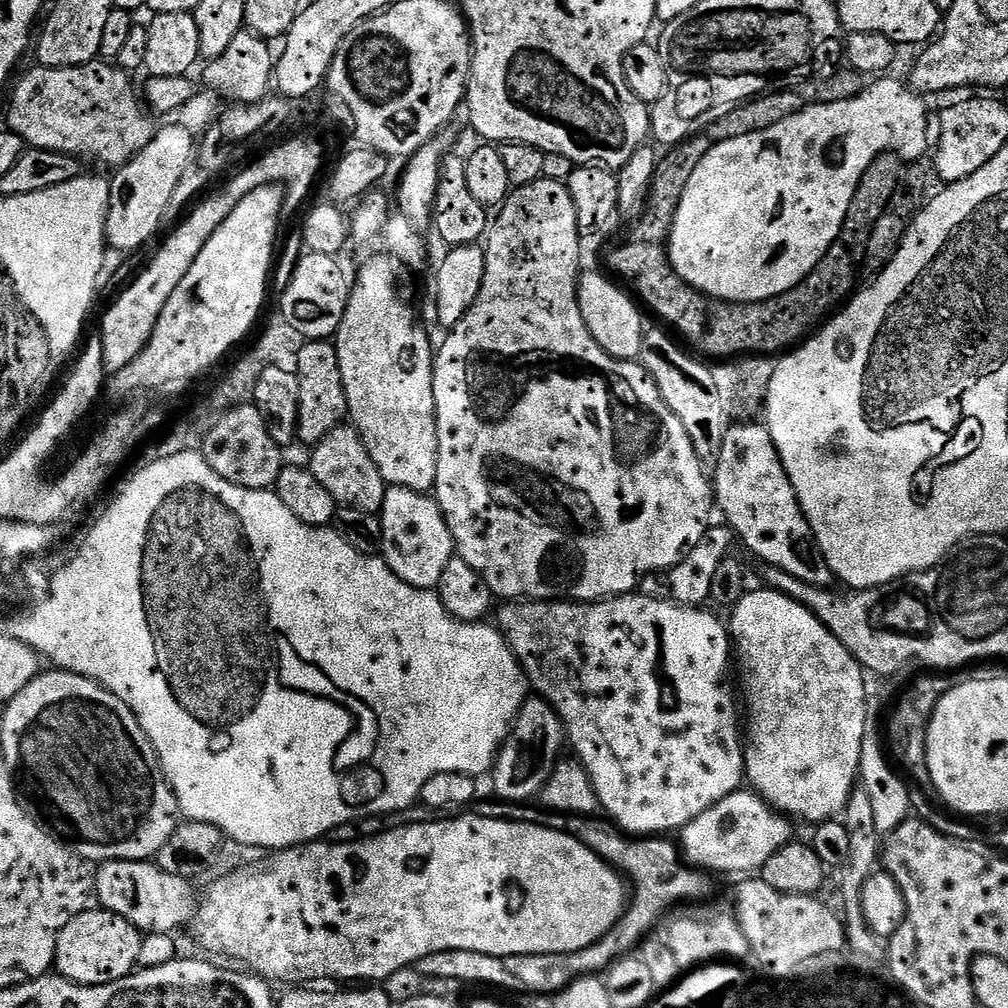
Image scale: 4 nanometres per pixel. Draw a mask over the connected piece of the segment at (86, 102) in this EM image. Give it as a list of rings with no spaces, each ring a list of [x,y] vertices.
[[[93,62],[73,68],[33,68],[33,72],[21,78],[16,89],[11,89],[12,101],[8,104],[7,127],[21,136],[25,145],[58,152],[61,156],[85,156],[88,160],[109,164],[112,170],[119,170],[151,142],[154,135],[152,120],[144,113],[141,93],[140,96],[136,93],[131,78],[122,69],[108,62]]]

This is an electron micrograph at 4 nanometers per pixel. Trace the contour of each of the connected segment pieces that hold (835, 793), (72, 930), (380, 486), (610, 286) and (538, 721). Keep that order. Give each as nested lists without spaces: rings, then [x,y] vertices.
[[[767,586],[761,587],[761,592],[745,591],[739,601],[731,609],[730,639],[734,645],[735,659],[740,659],[740,676],[744,679],[744,696],[748,699],[748,728],[746,724],[746,747],[744,749],[744,775],[751,791],[765,805],[771,806],[777,813],[785,817],[797,816],[800,820],[809,820],[812,826],[835,821],[843,817],[848,810],[848,803],[853,792],[858,788],[860,775],[860,759],[862,758],[863,726],[866,725],[867,704],[870,692],[864,689],[865,669],[860,667],[855,658],[826,630],[826,626],[809,608],[802,606],[797,600],[791,600],[786,594],[775,591]]]
[[[89,910],[78,914],[78,918],[71,920],[61,930],[54,968],[59,975],[73,980],[75,984],[113,984],[137,971],[144,941],[140,929],[125,916],[103,910]]]
[[[341,426],[330,430],[326,438],[319,440],[311,449],[310,470],[326,490],[336,499],[337,505],[361,508],[367,512],[379,513],[384,507],[386,485],[374,458],[366,450],[360,433],[352,426]]]
[[[585,271],[581,275],[578,281],[578,299],[582,318],[586,322],[590,334],[596,339],[598,346],[602,346],[602,350],[606,350],[606,354],[610,354],[616,360],[636,362],[641,359],[642,353],[645,351],[644,320],[640,317],[641,309],[638,307],[637,301],[615,279],[613,280],[607,280],[600,272]]]
[[[543,698],[527,700],[516,718],[514,735],[497,755],[494,765],[495,795],[501,800],[531,801],[552,777],[552,772],[561,759],[560,747],[563,744],[566,744],[566,729],[564,721],[557,716],[556,709]]]

